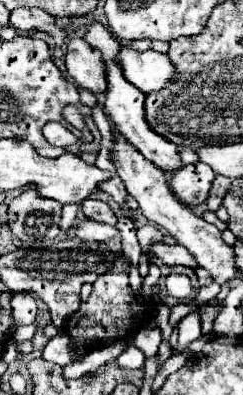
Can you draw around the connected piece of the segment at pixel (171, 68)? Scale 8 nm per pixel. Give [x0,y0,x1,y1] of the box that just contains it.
[118,45,176,93]

